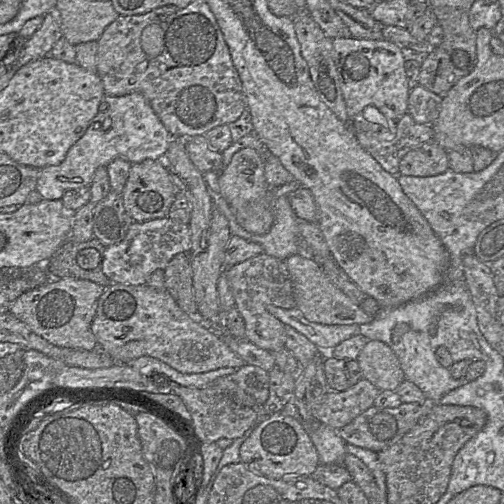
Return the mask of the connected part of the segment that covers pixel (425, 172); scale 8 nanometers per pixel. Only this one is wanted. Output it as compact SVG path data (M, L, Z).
M433 139L409 151L399 164L399 174L404 176L431 177L448 169L448 151Z

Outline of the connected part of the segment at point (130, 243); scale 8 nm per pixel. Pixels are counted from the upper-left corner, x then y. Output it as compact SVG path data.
M168 217L143 222L135 221L120 243L106 247L102 270L111 283L143 285L147 283L154 271L164 270L176 254L189 253L190 248L189 224L183 224Z

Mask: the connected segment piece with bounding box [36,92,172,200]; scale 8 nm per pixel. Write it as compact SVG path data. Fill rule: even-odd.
M140 93L105 95L89 128L69 149L64 161L41 169L36 190L45 200L61 200L67 190L89 187L97 168L106 167L115 159L131 164L146 159L164 160L171 139L170 133Z

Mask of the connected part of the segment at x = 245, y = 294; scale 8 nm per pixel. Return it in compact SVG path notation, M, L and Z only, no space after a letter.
M262 252L239 264L227 267L226 276L233 292L235 307L245 323L245 339L272 353L284 348L285 325L268 313L266 306L274 305L282 309L296 307L286 260L281 261Z

